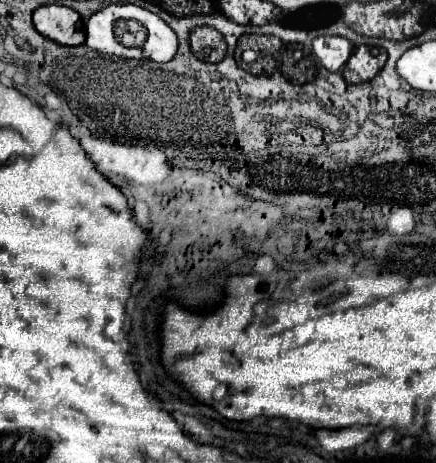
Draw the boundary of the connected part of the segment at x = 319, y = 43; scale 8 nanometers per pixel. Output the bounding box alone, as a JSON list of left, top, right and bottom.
[313,36,353,72]

